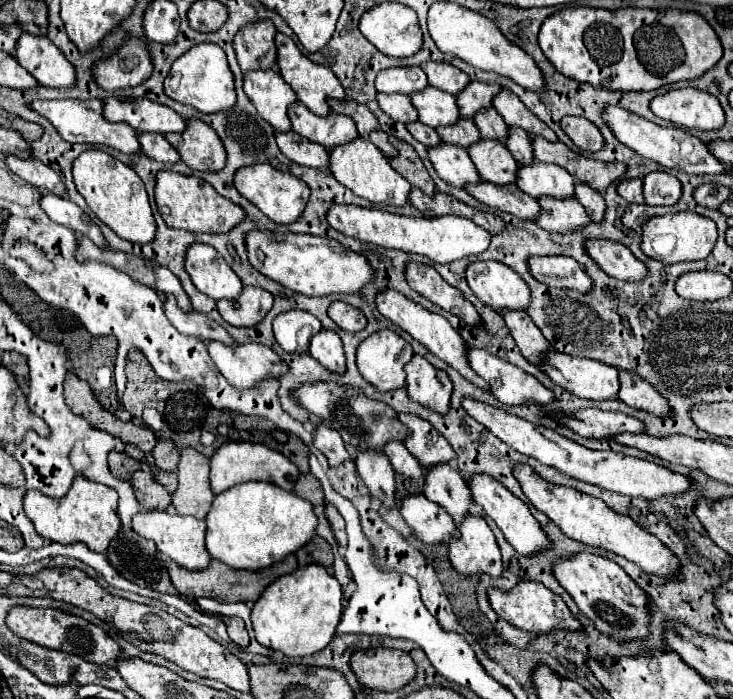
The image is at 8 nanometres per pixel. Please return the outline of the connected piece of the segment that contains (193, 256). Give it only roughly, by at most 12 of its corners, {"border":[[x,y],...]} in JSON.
{"border":[[204,243],[186,249],[184,267],[198,291],[234,299],[238,275]]}

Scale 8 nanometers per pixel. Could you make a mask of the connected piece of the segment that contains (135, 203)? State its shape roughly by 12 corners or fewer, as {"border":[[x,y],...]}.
{"border":[[104,151],[74,161],[74,183],[118,237],[150,243],[156,221],[134,169]]}

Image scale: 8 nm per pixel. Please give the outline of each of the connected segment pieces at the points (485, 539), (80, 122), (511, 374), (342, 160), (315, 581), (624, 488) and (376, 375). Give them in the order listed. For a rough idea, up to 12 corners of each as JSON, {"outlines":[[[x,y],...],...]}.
{"outlines":[[[466,513],[448,557],[464,575],[500,577],[500,549],[486,519]],[[98,99],[32,101],[70,143],[136,153],[136,131],[102,117]],[[468,347],[470,367],[506,405],[550,405],[554,393],[536,377]],[[356,137],[330,149],[332,177],[372,203],[408,203],[410,183]],[[320,565],[280,577],[252,607],[256,641],[324,649],[342,589]],[[472,397],[462,409],[522,455],[602,489],[688,491],[670,469],[592,451]],[[382,329],[358,345],[356,363],[382,391],[406,385],[414,351]]]}

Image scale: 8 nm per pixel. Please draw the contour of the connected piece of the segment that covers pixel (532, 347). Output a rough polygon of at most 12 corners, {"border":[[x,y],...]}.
{"border":[[500,311],[522,355],[550,349],[526,311]]}

